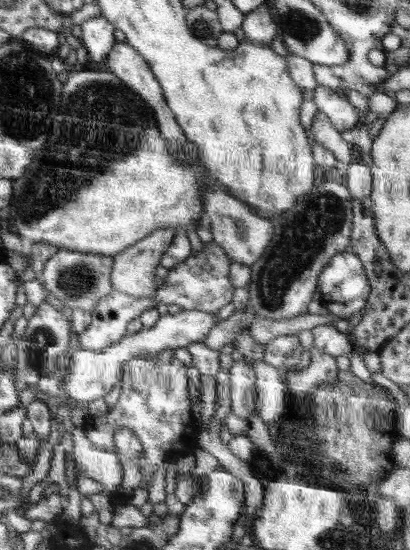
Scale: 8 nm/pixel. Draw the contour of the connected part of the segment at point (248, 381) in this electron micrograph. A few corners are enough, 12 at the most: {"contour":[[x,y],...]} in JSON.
{"contour":[[247,359],[230,372],[232,411],[247,418],[255,410],[256,374]]}

